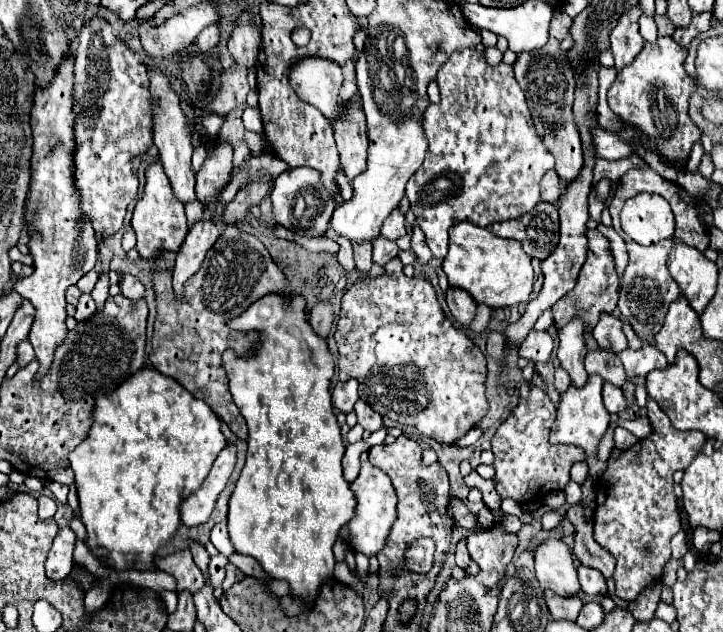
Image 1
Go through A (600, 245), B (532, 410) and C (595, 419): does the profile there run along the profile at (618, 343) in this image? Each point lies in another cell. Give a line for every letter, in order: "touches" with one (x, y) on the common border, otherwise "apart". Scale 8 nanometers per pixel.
A: touches (599, 317)
B: apart
C: apart

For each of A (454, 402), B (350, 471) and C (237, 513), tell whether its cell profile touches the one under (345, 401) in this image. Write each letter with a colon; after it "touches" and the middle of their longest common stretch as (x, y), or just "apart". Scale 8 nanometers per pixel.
A: touches (355, 381)
B: apart
C: touches (331, 398)

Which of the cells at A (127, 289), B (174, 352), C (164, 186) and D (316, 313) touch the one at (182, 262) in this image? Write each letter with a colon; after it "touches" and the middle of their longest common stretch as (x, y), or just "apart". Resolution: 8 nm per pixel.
A: apart
B: touches (194, 273)
C: touches (184, 239)
D: apart

